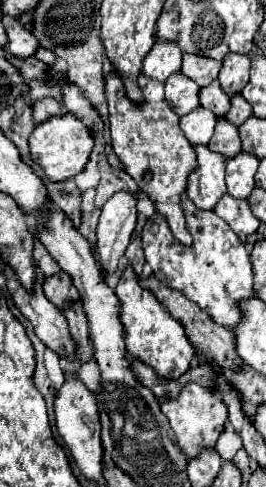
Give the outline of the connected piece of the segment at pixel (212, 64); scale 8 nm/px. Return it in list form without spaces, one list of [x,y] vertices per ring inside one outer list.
[[[183,53],[183,65],[181,73],[193,79],[199,87],[209,85],[213,79],[217,79],[217,73],[221,69],[221,61],[203,57],[203,55],[193,55],[193,53]]]

